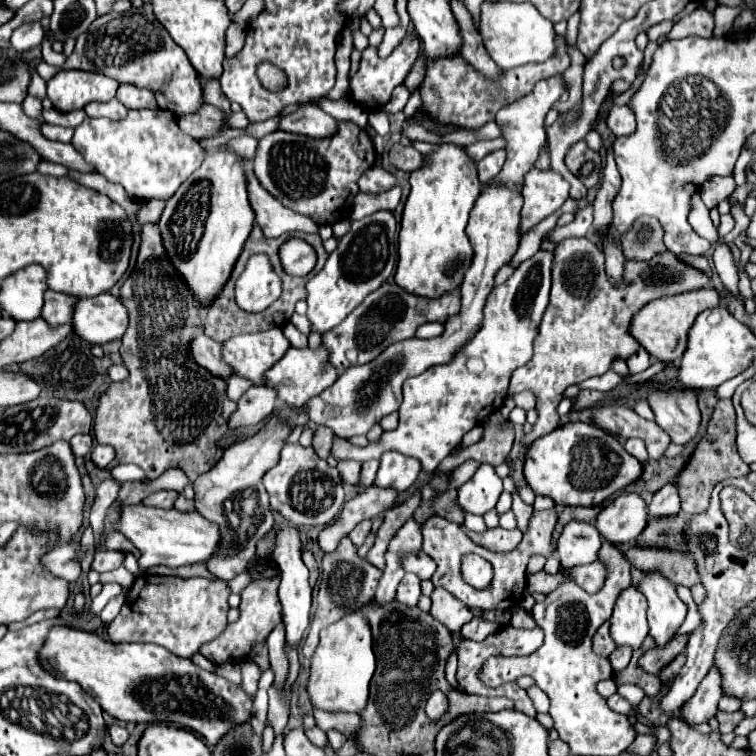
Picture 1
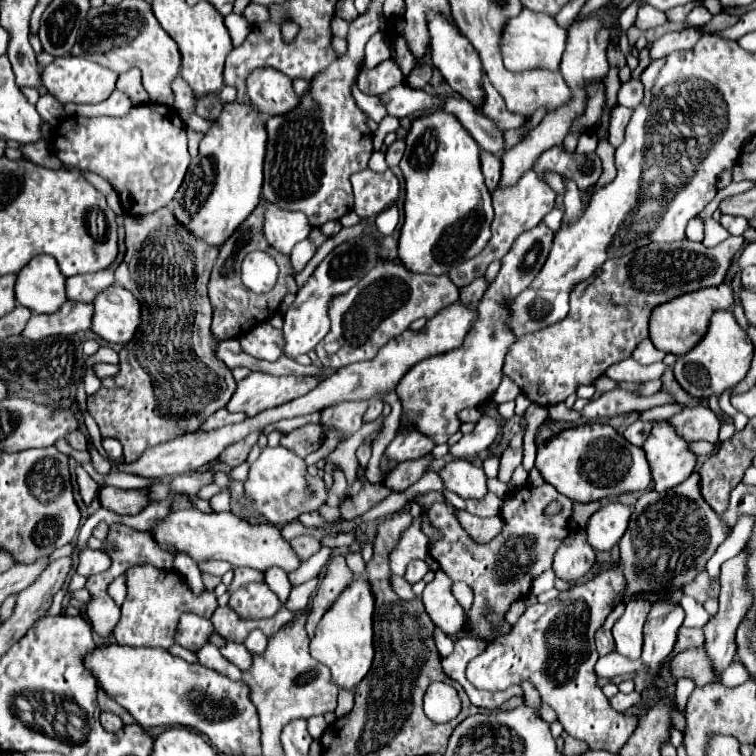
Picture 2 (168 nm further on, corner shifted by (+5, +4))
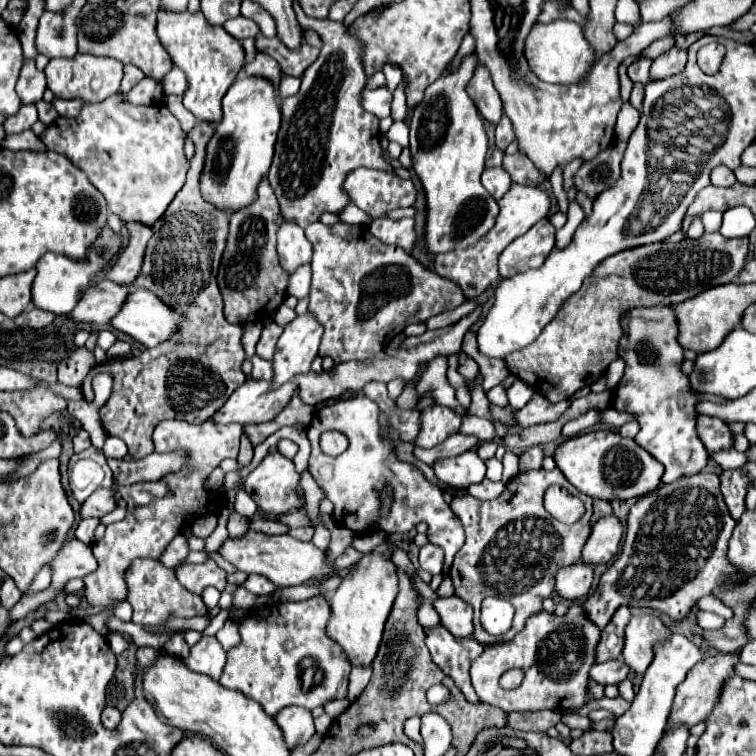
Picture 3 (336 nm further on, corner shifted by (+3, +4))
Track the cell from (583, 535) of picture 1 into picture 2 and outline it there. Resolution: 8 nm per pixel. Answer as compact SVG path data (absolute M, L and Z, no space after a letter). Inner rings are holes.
M581 529L569 533L563 539L553 559L553 571L561 579L579 581L589 573L593 563L595 563L595 549L587 541L587 533Z

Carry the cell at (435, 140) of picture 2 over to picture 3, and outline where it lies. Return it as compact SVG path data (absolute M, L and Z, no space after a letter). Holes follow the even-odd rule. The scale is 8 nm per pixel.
M473 51L461 59L455 71L431 83L409 121L413 169L427 193L429 213L425 243L433 255L471 247L487 233L487 229L491 229L499 213L497 201L479 181L485 167L487 133L475 101L467 93L467 85L471 83L477 65L479 59Z

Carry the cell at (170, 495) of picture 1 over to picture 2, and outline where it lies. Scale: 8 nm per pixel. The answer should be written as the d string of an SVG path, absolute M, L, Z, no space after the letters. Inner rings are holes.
M103 487L99 491L99 501L105 509L111 509L115 513L121 515L137 515L139 511L143 511L147 505L151 505L151 497L149 497L149 487L143 489L117 489L117 487Z

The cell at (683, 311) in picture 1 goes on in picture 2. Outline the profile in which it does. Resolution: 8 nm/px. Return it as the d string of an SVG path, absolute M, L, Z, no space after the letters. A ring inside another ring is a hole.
M721 283L719 287L705 287L705 289L699 289L693 293L679 295L667 303L661 303L651 311L649 339L659 351L673 353L679 357L679 355L687 353L693 345L697 345L701 333L705 333L705 325L709 323L713 309L729 309L733 305L733 301L735 301L733 289L725 283Z

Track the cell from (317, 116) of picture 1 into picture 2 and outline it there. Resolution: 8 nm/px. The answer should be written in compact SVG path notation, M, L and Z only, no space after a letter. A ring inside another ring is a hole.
M255 69L247 81L247 95L259 113L267 117L289 113L301 103L291 79L275 69Z

